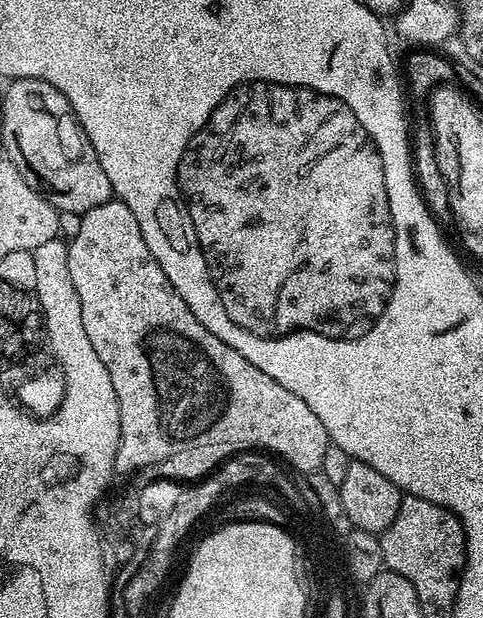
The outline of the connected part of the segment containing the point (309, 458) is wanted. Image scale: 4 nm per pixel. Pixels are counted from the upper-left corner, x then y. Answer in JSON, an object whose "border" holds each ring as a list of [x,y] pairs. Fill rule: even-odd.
{"border":[[[112,197],[104,205],[96,205],[96,209],[85,211],[77,223],[78,228],[74,231],[74,240],[69,240],[68,243],[68,269],[64,274],[72,277],[76,297],[80,297],[80,317],[84,317],[84,333],[88,333],[88,341],[92,341],[92,349],[96,349],[96,357],[100,357],[100,361],[104,361],[104,369],[108,369],[108,377],[112,377],[112,389],[116,389],[116,405],[120,405],[120,445],[116,449],[114,458],[115,472],[119,476],[130,475],[133,471],[134,474],[140,473],[148,465],[156,465],[160,461],[164,461],[164,457],[173,457],[175,453],[181,453],[184,449],[196,449],[200,445],[219,446],[223,449],[231,447],[234,450],[231,452],[234,453],[246,453],[242,451],[250,451],[253,447],[259,447],[262,451],[271,451],[272,454],[279,455],[288,466],[295,467],[296,470],[303,471],[303,473],[320,471],[325,450],[331,444],[320,417],[316,417],[316,413],[312,413],[312,409],[308,409],[308,405],[304,405],[304,401],[300,401],[300,397],[296,397],[296,393],[284,389],[284,385],[280,385],[280,381],[276,381],[272,377],[268,377],[268,373],[256,369],[256,365],[252,365],[252,361],[248,361],[240,353],[236,353],[236,349],[232,349],[232,345],[224,345],[224,341],[220,341],[220,337],[216,337],[216,333],[208,333],[208,329],[204,329],[204,325],[200,325],[200,321],[196,321],[192,309],[188,309],[188,305],[184,305],[184,297],[180,297],[180,293],[176,293],[176,289],[172,289],[172,281],[168,281],[168,277],[164,277],[164,269],[160,269],[156,257],[152,257],[152,249],[148,249],[148,245],[144,245],[144,237],[140,233],[140,225],[137,223],[132,209],[128,209],[128,205],[124,205]]]}

